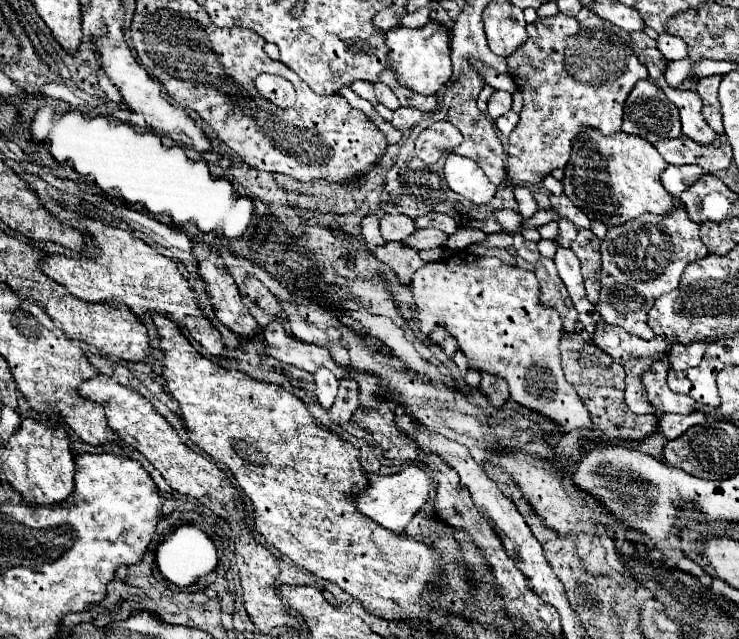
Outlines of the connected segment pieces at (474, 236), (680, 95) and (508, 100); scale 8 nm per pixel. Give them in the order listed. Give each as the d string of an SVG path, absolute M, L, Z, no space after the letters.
M460 228L456 234L450 236L446 248L450 248L450 250L464 250L468 244L486 240L486 236L488 236L488 234L484 234L484 232L478 230L478 228Z
M662 88L664 94L676 104L682 118L682 134L696 142L708 144L714 140L714 130L702 118L702 100L696 90L690 88Z
M494 92L492 98L488 100L488 116L494 120L510 112L510 108L512 108L512 94L508 92Z

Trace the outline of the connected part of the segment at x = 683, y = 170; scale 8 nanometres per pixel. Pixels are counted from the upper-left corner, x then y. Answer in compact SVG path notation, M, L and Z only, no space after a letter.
M668 166L662 172L662 186L668 194L680 196L700 176L700 166Z

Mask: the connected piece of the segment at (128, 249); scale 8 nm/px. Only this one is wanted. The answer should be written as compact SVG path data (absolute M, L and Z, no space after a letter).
M82 220L86 230L94 236L94 244L100 248L98 256L86 258L68 258L68 256L46 256L40 264L44 274L52 280L60 282L70 294L84 302L124 302L136 316L146 312L156 312L162 316L170 316L176 324L180 324L188 334L206 348L212 356L228 356L228 348L220 336L220 332L212 326L212 322L204 316L196 316L196 292L188 284L188 280L180 274L176 262L158 254L152 246L132 236L132 232L112 228L100 220Z

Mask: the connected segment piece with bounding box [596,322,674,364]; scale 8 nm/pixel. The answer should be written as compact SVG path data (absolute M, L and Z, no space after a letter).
M600 322L602 326L596 330L596 346L610 354L618 364L626 364L632 358L642 356L656 356L660 352L668 352L674 342L670 342L664 336L654 336L652 340L642 340L620 326L610 326L606 322Z

